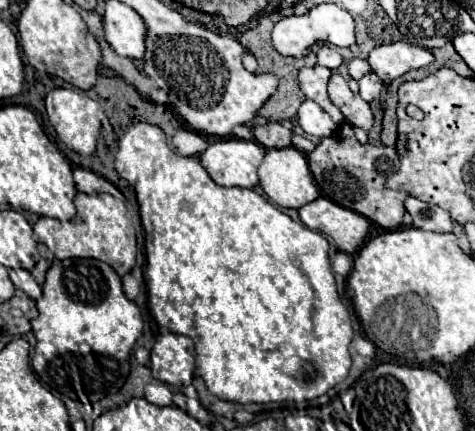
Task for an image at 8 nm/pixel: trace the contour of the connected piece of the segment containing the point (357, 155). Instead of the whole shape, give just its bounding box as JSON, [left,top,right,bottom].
[308,122,408,230]

